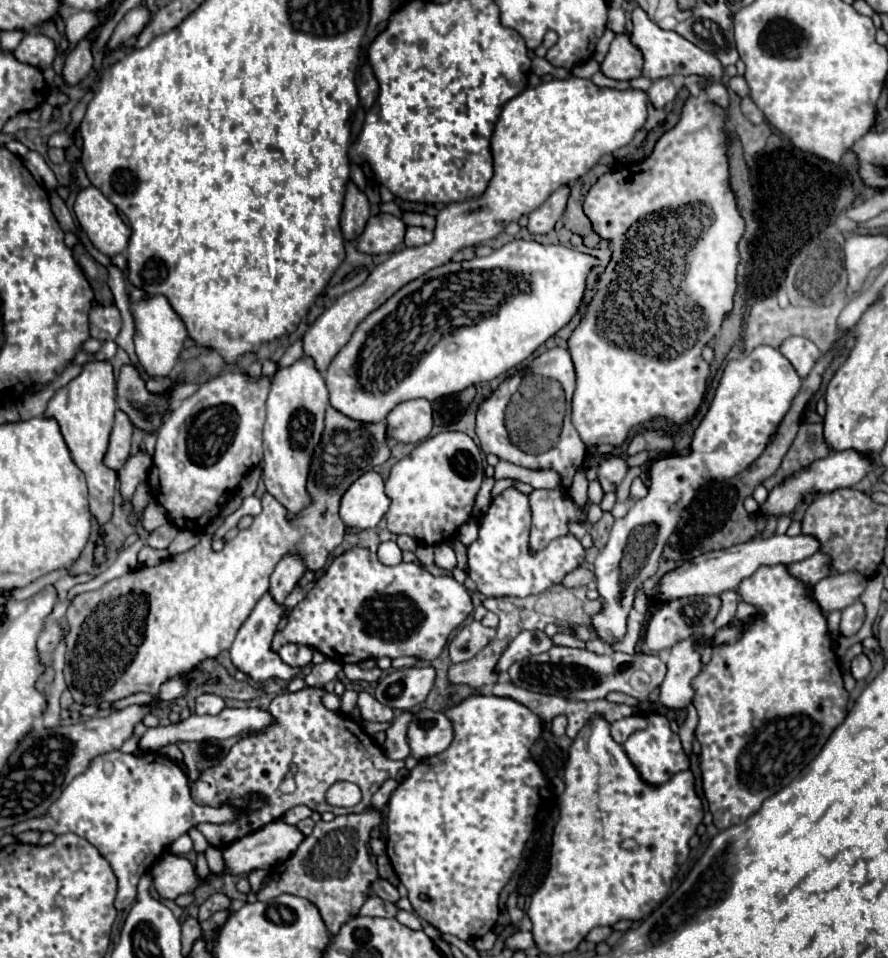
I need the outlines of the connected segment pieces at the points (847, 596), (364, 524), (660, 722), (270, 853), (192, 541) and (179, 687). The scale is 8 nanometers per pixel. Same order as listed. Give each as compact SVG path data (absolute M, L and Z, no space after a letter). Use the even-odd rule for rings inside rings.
M860 572L832 574L814 586L814 598L824 612L844 610L862 596L866 584L868 578Z
M368 472L346 490L340 504L340 518L348 528L368 530L378 526L388 512L388 504L384 480L378 472Z
M648 714L646 720L648 720L648 726L644 730L636 730L634 734L630 734L630 738L624 742L624 750L626 750L628 758L632 760L632 764L640 770L640 774L646 782L664 784L676 772L688 770L690 768L690 758L686 756L678 734L674 734L670 730L670 722L668 722L666 716Z
M284 820L270 822L268 826L264 826L264 828L256 830L256 832L252 832L252 834L248 834L248 836L236 840L232 846L224 848L226 874L238 874L238 876L242 876L242 874L248 874L248 872L260 870L260 868L262 868L262 870L270 870L274 864L288 860L288 858L296 852L298 844L300 844L302 840L304 840L304 834L302 834L296 826L286 824Z
M178 532L178 536L174 538L174 542L170 544L170 548L168 548L168 552L170 554L180 554L180 552L186 552L186 550L190 550L190 548L194 548L196 546L196 534L192 534L192 532Z
M176 676L176 678L172 678L172 682L166 682L166 684L160 688L160 694L158 694L156 698L158 698L158 700L174 700L174 698L178 698L178 696L184 696L186 690L188 690L188 686L186 686L184 678L182 678L182 676Z

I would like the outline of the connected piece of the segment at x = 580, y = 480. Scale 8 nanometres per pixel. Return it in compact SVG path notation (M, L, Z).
M580 468L574 476L574 482L570 486L570 496L572 496L572 502L584 510L586 504L588 504L588 480L586 480L586 470Z

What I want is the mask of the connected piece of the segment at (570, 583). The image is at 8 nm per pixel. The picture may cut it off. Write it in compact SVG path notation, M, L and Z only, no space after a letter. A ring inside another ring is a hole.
M576 568L576 570L572 570L572 572L568 572L564 578L562 578L562 584L566 586L566 588L574 588L574 586L590 586L590 584L594 584L596 582L596 578L592 578L592 572L590 570L586 570L586 568Z

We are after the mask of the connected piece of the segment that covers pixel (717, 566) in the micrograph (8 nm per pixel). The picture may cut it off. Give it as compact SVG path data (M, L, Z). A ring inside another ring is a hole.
M808 534L798 536L770 536L770 538L756 538L738 546L730 546L724 550L716 550L712 554L702 554L700 558L694 558L692 562L684 562L680 570L672 570L672 574L666 574L660 580L660 598L672 600L672 598L684 598L694 594L722 594L724 590L736 590L736 586L752 576L758 566L772 566L772 564L792 564L802 562L804 558L812 556L822 548L820 540Z

